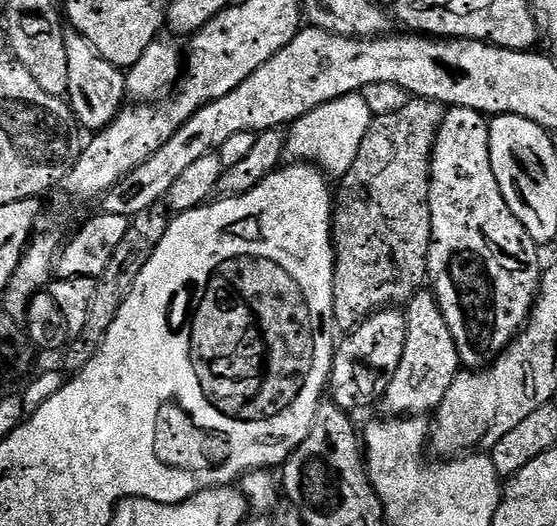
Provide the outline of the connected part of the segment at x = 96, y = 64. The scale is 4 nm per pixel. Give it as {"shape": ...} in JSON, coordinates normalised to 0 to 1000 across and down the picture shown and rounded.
{"shape":[[[117,57],[117,108],[122,112],[120,198],[127,221],[162,253],[190,243],[214,221],[219,188],[226,184],[226,144],[178,108],[171,95],[133,57]]]}

